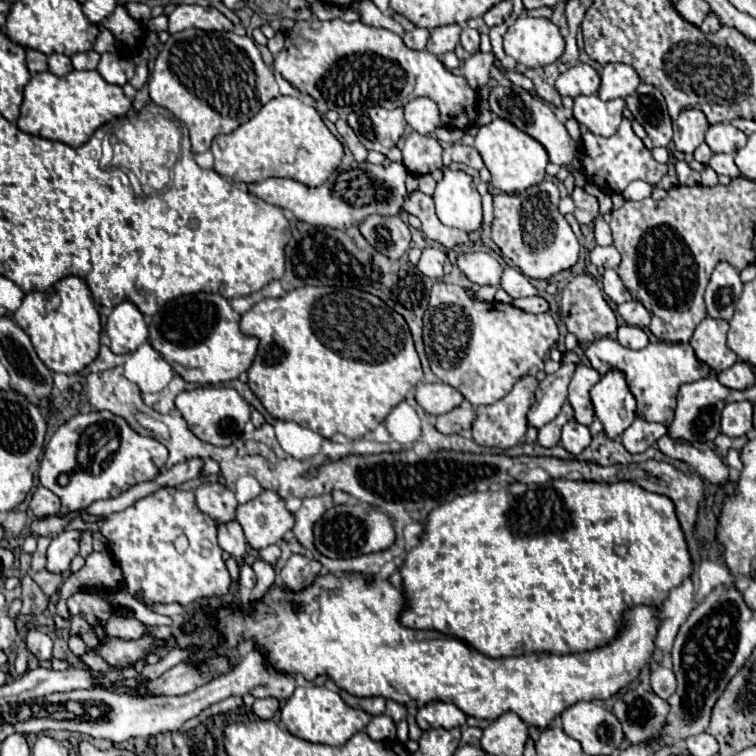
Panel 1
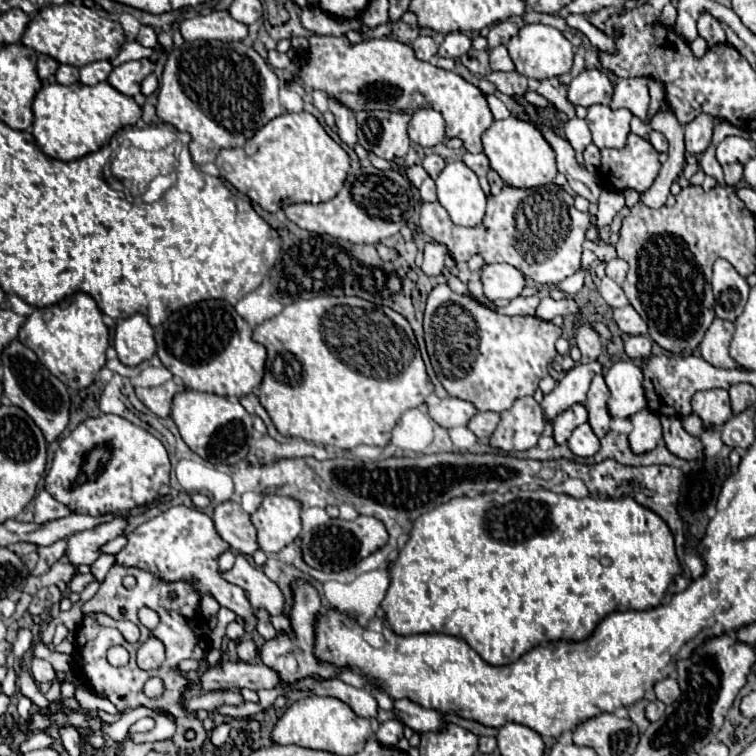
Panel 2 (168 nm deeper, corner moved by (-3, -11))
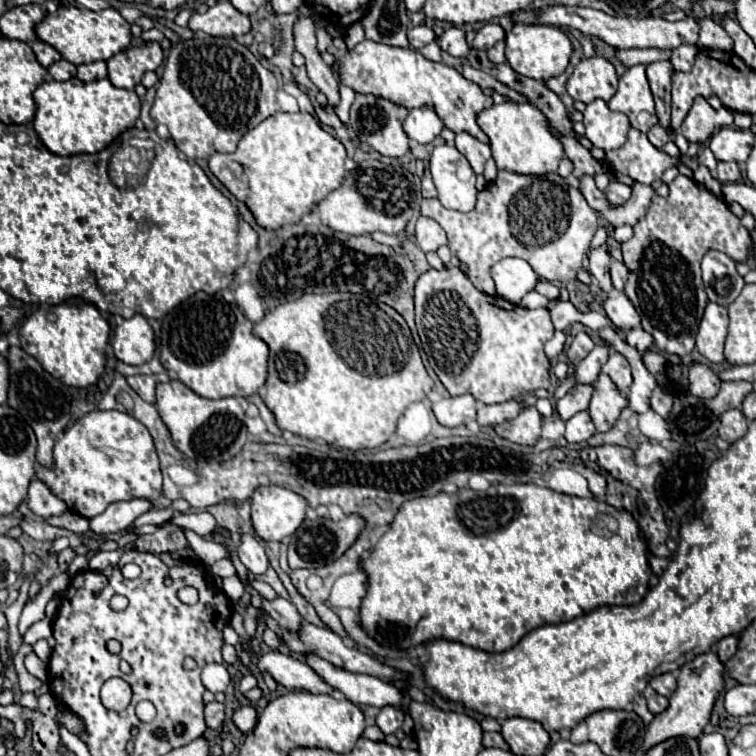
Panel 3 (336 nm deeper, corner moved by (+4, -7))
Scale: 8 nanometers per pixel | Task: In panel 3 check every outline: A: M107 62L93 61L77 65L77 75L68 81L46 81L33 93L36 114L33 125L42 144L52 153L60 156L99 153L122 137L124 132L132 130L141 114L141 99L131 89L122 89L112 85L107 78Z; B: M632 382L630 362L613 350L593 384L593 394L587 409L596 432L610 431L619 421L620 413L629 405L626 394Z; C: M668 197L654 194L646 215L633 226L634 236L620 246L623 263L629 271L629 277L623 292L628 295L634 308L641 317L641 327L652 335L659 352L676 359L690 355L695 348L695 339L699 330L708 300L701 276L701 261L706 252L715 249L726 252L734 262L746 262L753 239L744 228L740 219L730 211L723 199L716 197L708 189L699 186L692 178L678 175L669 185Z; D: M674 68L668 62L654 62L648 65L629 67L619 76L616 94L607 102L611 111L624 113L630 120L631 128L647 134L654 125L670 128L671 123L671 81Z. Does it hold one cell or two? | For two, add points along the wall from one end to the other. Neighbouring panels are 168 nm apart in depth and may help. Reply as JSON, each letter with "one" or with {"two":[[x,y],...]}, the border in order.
{"A":{"two":[[75,77],[84,81],[106,78]]},"B":{"two":[[600,372],[603,372],[625,394]]},"C":"one","D":{"two":[[645,65],[645,76],[652,95],[655,115],[659,123]]}}

